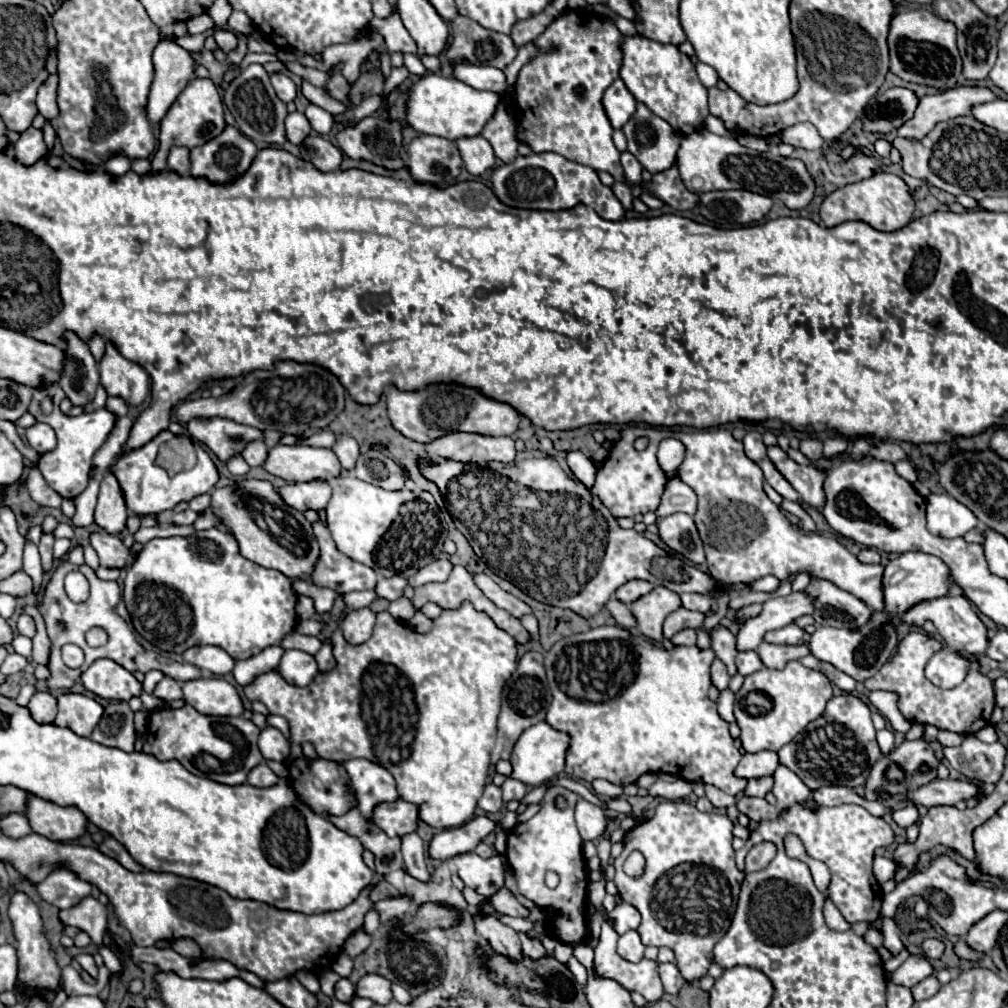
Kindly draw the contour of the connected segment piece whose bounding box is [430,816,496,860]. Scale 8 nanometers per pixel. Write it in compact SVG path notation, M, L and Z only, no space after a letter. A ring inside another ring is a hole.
M474 816L464 826L436 834L430 842L430 856L436 860L450 860L456 854L472 852L478 842L482 842L490 832L494 832L494 828L496 822L488 816Z

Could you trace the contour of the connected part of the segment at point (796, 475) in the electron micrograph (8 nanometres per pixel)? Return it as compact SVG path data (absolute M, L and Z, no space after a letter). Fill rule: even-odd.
M780 446L768 448L768 458L774 462L774 466L780 470L780 474L796 488L800 498L806 506L814 510L822 510L826 504L826 494L822 490L826 470L816 468L814 464L798 464L794 462Z

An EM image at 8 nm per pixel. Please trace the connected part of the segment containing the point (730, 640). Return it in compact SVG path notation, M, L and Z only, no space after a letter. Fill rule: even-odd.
M714 626L712 632L712 650L716 652L716 656L728 666L730 676L736 674L736 666L734 666L734 656L736 656L736 638L734 634L726 628L726 626Z

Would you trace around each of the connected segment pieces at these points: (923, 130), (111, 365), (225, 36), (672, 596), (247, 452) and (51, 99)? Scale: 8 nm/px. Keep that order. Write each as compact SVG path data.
M968 86L952 88L934 96L924 96L920 98L914 118L898 130L898 136L922 140L938 122L970 114L970 108L974 104L984 104L990 100L996 100L996 94L992 90Z
M106 342L106 352L98 362L100 382L110 396L122 396L128 404L140 404L148 394L148 372L124 358L112 342Z
M218 28L218 30L214 32L214 38L216 38L218 46L220 46L224 52L230 52L232 48L236 48L236 36L234 36L234 32L228 30L228 28Z
M656 586L650 594L638 598L628 608L638 622L638 630L656 642L662 642L662 622L670 612L678 610L680 606L682 602L676 592L664 586Z
M258 440L258 442L248 442L240 456L248 462L248 466L262 466L266 454L268 454L268 446L262 440Z
M50 74L50 76L46 78L46 82L38 88L36 106L38 106L38 112L40 112L46 120L56 120L56 116L58 116L56 88L58 88L58 76L56 76L56 74Z

